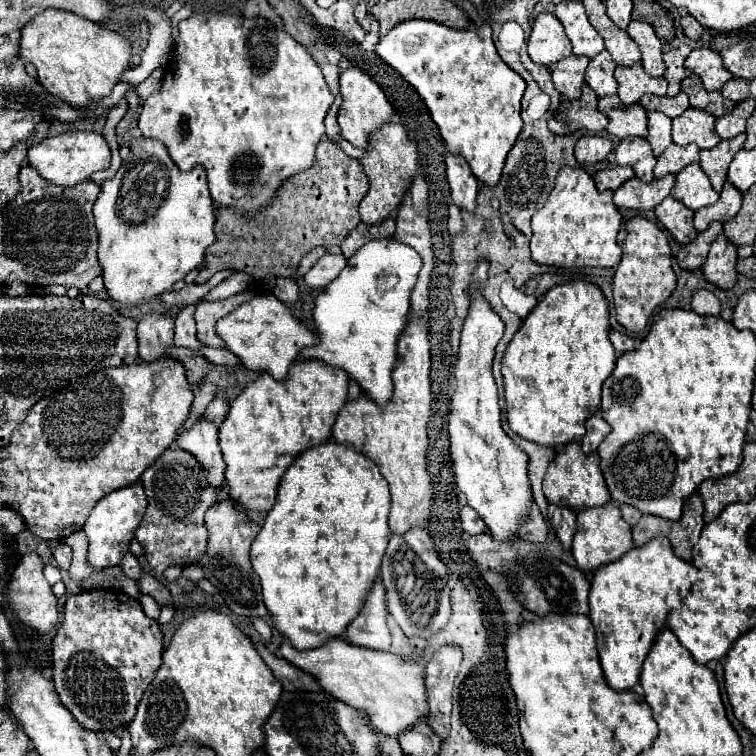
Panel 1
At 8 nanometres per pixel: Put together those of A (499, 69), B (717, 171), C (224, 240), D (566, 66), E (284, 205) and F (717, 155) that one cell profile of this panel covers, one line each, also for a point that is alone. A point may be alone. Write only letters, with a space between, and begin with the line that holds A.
A
B F
C E
D

